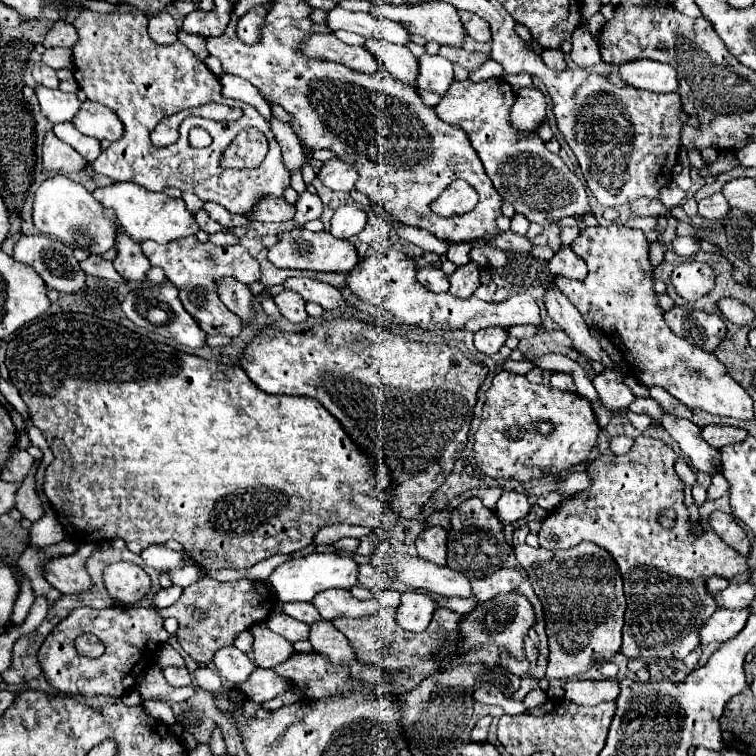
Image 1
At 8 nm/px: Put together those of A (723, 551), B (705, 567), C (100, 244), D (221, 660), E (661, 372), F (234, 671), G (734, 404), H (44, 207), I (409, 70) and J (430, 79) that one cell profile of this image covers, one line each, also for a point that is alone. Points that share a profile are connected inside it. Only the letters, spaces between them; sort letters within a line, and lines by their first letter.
A B
C H
D F
E G
I
J

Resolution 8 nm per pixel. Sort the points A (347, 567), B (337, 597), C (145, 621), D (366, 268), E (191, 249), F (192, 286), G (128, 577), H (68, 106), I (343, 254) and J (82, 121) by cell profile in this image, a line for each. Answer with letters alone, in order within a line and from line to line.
A
B
C
D
E F
G
H
I
J

